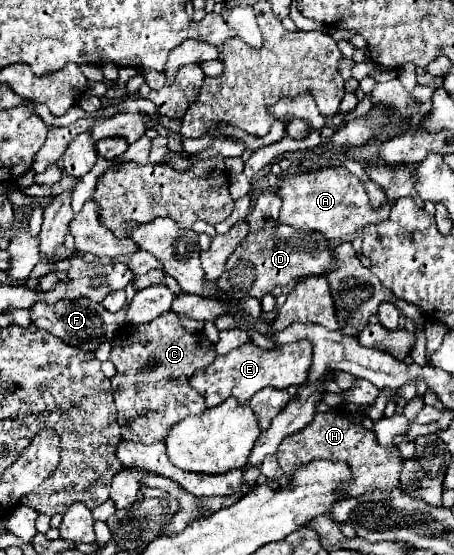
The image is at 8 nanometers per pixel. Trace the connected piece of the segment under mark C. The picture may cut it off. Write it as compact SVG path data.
M162 312L158 320L146 324L122 326L110 352L110 362L116 366L112 390L122 436L130 442L152 444L164 440L172 424L190 414L202 414L206 404L186 380L206 368L206 364L212 364L214 356L214 344L202 332L192 334L184 330L174 312Z

